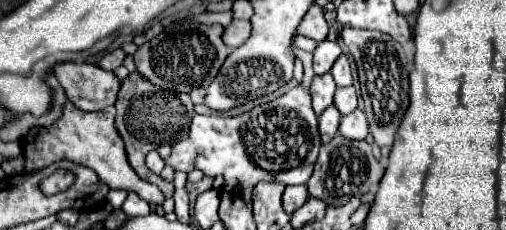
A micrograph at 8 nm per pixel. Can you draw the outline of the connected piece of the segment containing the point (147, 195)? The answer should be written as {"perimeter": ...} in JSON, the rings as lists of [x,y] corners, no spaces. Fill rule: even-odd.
{"perimeter":[[[67,103],[63,117],[57,123],[53,123],[51,127],[45,127],[45,129],[37,129],[35,147],[25,147],[25,169],[27,171],[41,169],[41,167],[47,167],[55,161],[67,159],[67,161],[73,161],[77,165],[93,169],[99,175],[99,179],[105,185],[109,185],[111,189],[135,191],[147,203],[161,205],[165,199],[163,193],[155,185],[139,179],[135,175],[135,171],[129,167],[129,161],[125,157],[121,157],[123,143],[121,143],[121,137],[117,135],[113,119],[115,119],[113,109],[99,111],[99,113],[87,113],[87,111],[77,109],[73,103]],[[59,153],[65,157],[59,157]]]}

